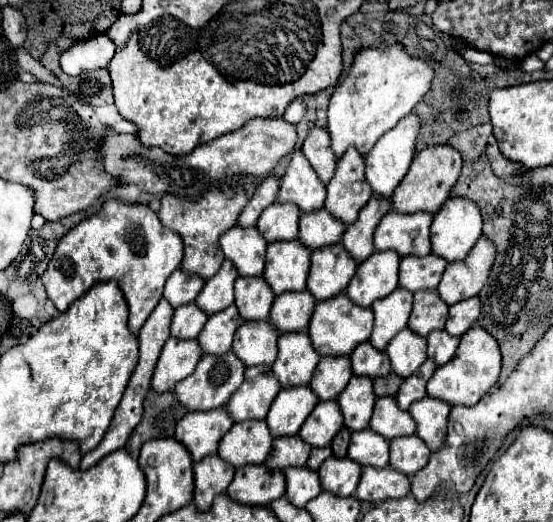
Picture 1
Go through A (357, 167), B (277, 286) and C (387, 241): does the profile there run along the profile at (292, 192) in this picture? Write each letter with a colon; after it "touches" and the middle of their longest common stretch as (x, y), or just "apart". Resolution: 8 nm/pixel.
A: touches (326, 194)
B: apart
C: apart

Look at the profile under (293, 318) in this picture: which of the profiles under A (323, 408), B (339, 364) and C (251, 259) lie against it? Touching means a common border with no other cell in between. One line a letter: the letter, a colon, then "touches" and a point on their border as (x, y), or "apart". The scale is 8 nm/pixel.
A: apart
B: apart
C: apart

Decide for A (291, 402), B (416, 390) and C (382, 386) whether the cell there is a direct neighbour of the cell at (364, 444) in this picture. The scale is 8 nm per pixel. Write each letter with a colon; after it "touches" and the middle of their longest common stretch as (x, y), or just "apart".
A: apart
B: apart
C: apart

